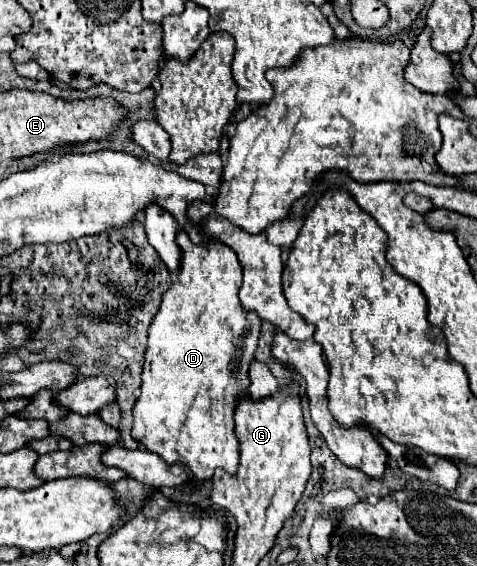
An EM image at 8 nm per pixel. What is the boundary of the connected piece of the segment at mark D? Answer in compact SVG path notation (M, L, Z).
M178 231L178 245L182 249L182 265L180 265L180 271L176 273L174 277L174 283L172 287L162 295L162 305L160 305L160 311L154 315L152 319L152 325L148 329L148 347L146 347L146 361L144 361L144 369L142 369L142 393L140 397L136 399L136 405L134 405L134 425L132 425L132 437L144 445L148 451L160 455L166 463L182 463L190 469L190 473L194 475L194 481L196 485L204 483L206 479L210 479L214 475L214 469L216 467L222 467L224 471L230 471L234 473L238 469L238 455L240 455L240 449L238 449L238 437L234 433L234 405L236 405L236 397L240 395L246 395L248 393L248 387L250 387L250 381L248 381L248 365L250 361L254 359L254 351L256 351L256 345L258 345L258 335L260 335L260 317L256 313L250 313L250 311L244 311L240 301L238 301L238 289L242 285L242 269L240 269L240 263L234 255L234 251L226 245L220 245L216 241L208 241L206 243L206 255L204 255L204 249L200 249L200 245L194 245L190 241L190 237L186 235L186 231Z

